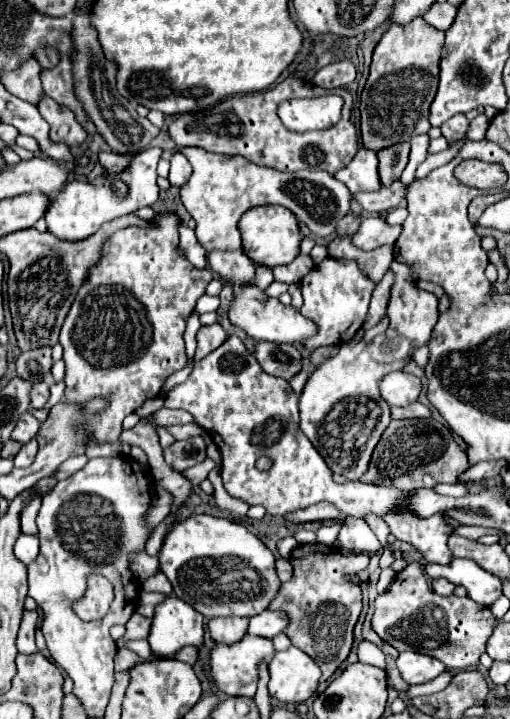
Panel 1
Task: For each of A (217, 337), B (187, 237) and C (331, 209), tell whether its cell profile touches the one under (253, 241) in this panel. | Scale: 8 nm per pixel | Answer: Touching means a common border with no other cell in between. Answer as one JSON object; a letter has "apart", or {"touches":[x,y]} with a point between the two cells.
{"A":"apart","B":"apart","C":{"touches":[263,205]}}

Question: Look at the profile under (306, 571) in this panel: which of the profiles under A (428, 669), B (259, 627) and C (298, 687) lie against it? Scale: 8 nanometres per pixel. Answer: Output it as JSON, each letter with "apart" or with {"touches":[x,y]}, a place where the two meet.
{"A":"apart","B":{"touches":[283,612]},"C":{"touches":[311,658]}}

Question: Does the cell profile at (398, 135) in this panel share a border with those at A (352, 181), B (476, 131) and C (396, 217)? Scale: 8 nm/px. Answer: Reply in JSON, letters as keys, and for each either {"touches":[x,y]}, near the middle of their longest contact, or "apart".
{"A":{"touches":[369,149]},"B":"apart","C":"apart"}

